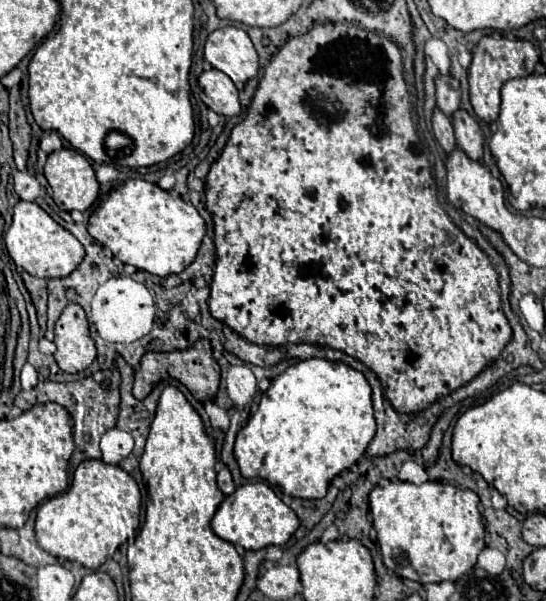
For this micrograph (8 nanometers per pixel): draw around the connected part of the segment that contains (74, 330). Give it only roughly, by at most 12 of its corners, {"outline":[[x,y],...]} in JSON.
{"outline":[[69,304],[55,324],[55,360],[77,374],[95,360],[85,310]]}

